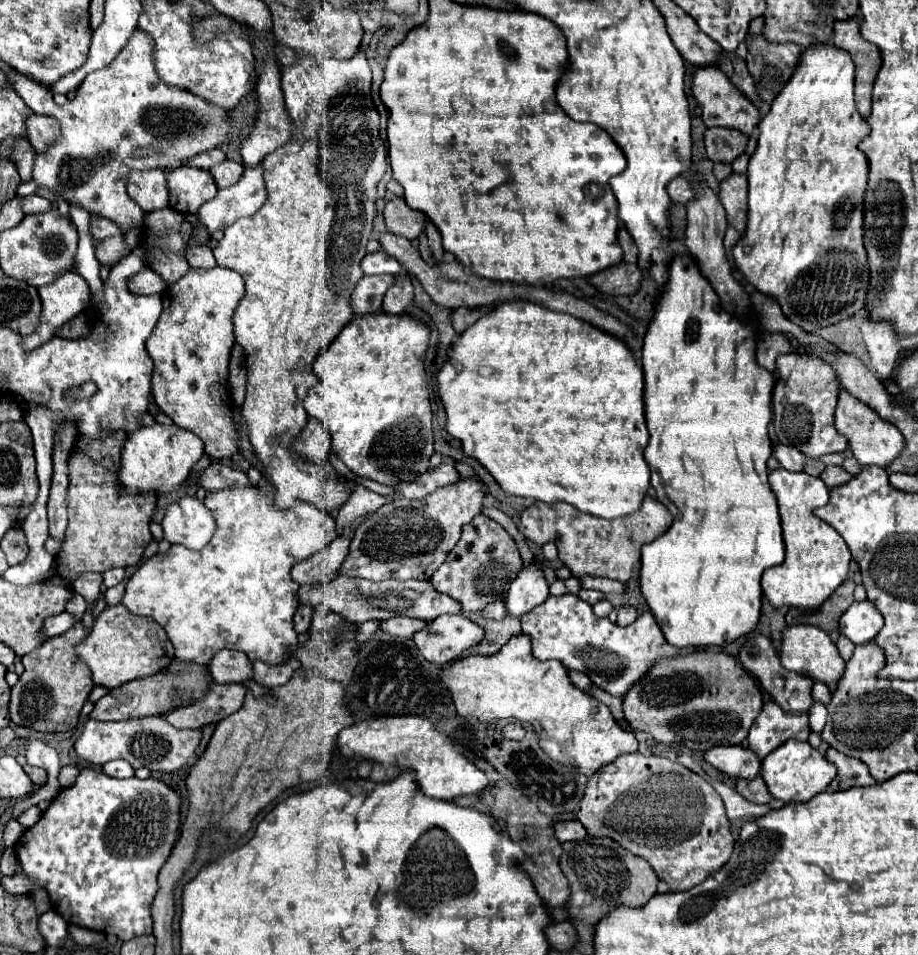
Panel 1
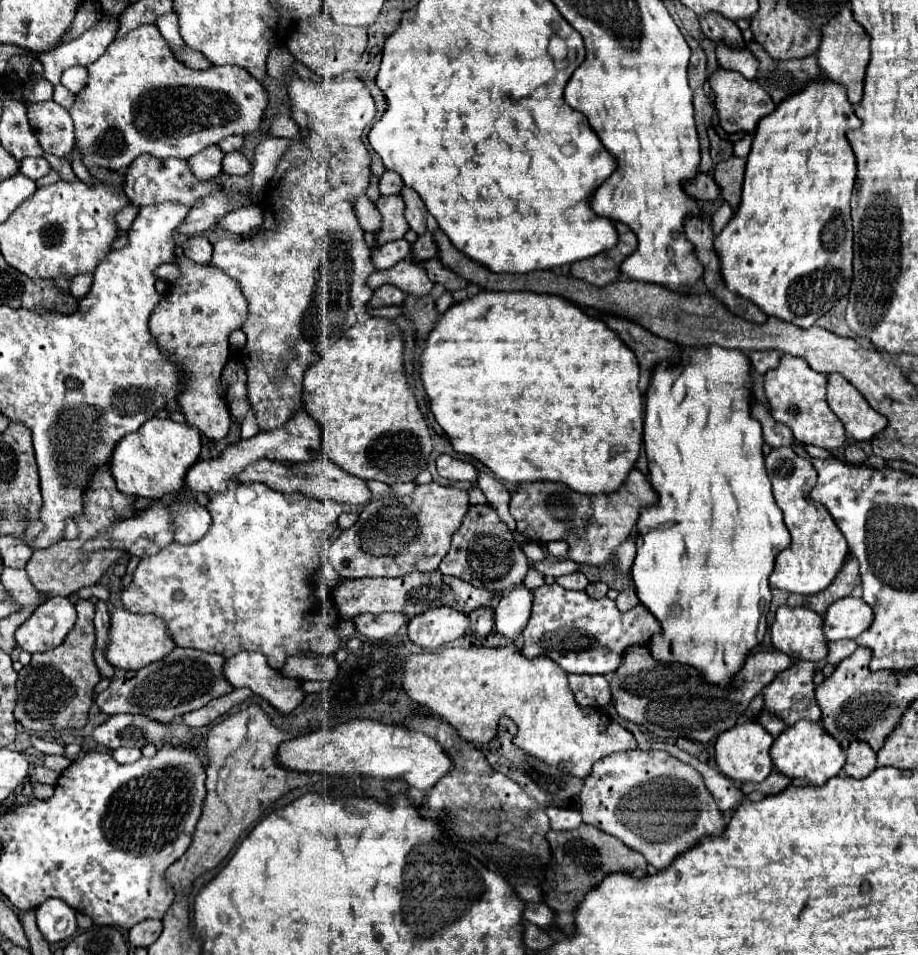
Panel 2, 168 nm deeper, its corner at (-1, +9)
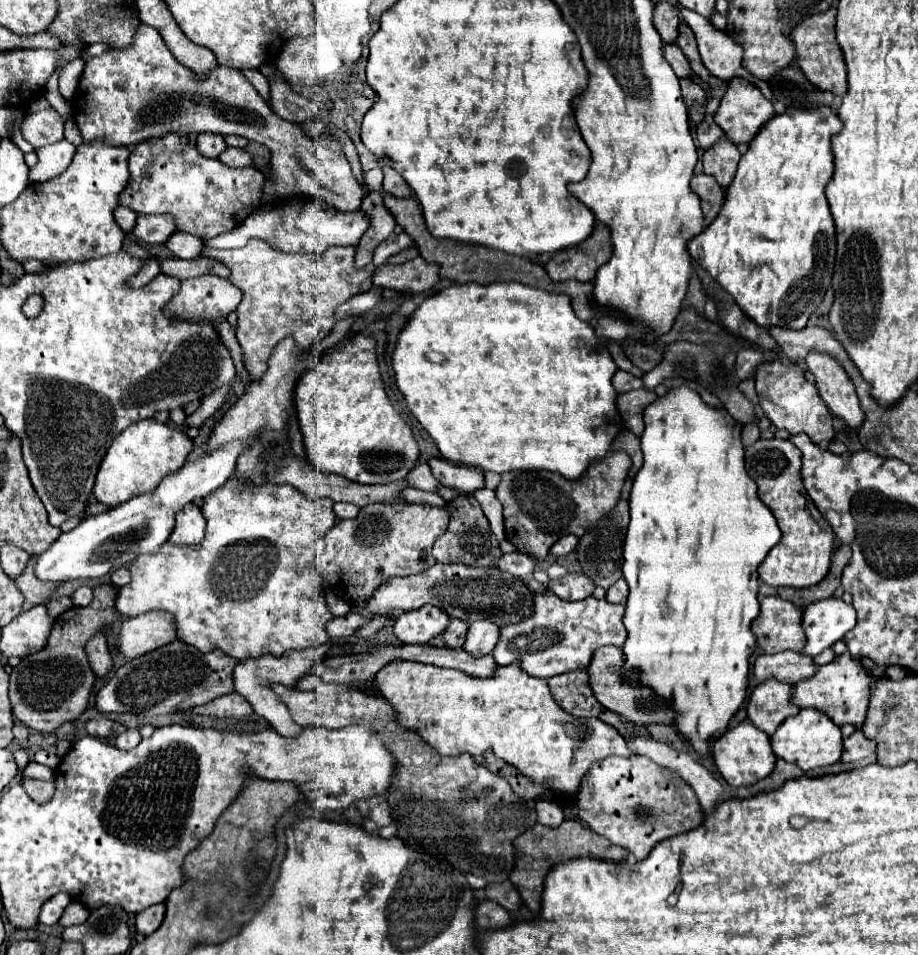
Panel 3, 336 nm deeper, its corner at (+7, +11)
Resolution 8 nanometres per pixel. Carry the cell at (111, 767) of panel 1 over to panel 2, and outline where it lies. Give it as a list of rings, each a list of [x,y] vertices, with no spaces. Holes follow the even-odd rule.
[[[118,748],[112,752],[112,756],[116,758],[118,764],[130,764],[130,762],[136,762],[142,754],[138,748]]]

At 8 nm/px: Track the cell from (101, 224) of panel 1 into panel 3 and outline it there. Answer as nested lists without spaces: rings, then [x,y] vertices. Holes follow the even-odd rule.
[[[118,206],[116,212],[114,212],[114,218],[116,218],[116,224],[124,232],[130,232],[134,228],[134,224],[136,224],[136,214],[130,208],[126,208],[126,206]]]

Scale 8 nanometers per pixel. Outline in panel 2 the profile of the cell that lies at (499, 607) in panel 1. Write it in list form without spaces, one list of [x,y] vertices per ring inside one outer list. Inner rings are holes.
[[[482,606],[482,608],[478,608],[478,610],[472,610],[470,614],[468,614],[468,618],[470,618],[470,628],[480,636],[486,636],[494,626],[494,608],[492,606]]]

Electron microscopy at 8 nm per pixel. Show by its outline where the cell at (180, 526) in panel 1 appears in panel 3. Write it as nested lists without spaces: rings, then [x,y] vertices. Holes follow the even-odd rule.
[[[186,504],[186,508],[182,508],[176,514],[176,526],[174,526],[168,542],[180,544],[180,546],[198,546],[204,536],[204,524],[206,524],[206,520],[204,520],[200,508],[194,504]]]

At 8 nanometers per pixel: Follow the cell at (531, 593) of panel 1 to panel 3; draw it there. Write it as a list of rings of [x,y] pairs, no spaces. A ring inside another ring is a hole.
[[[492,622],[470,624],[462,650],[474,658],[482,658],[482,656],[490,654],[494,650],[494,644],[498,642],[498,630],[500,628]]]

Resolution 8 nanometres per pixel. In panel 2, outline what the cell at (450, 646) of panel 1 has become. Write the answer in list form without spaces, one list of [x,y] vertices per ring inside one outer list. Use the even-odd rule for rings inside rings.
[[[430,608],[408,622],[408,638],[422,650],[434,652],[440,646],[470,632],[468,616],[454,608]]]

